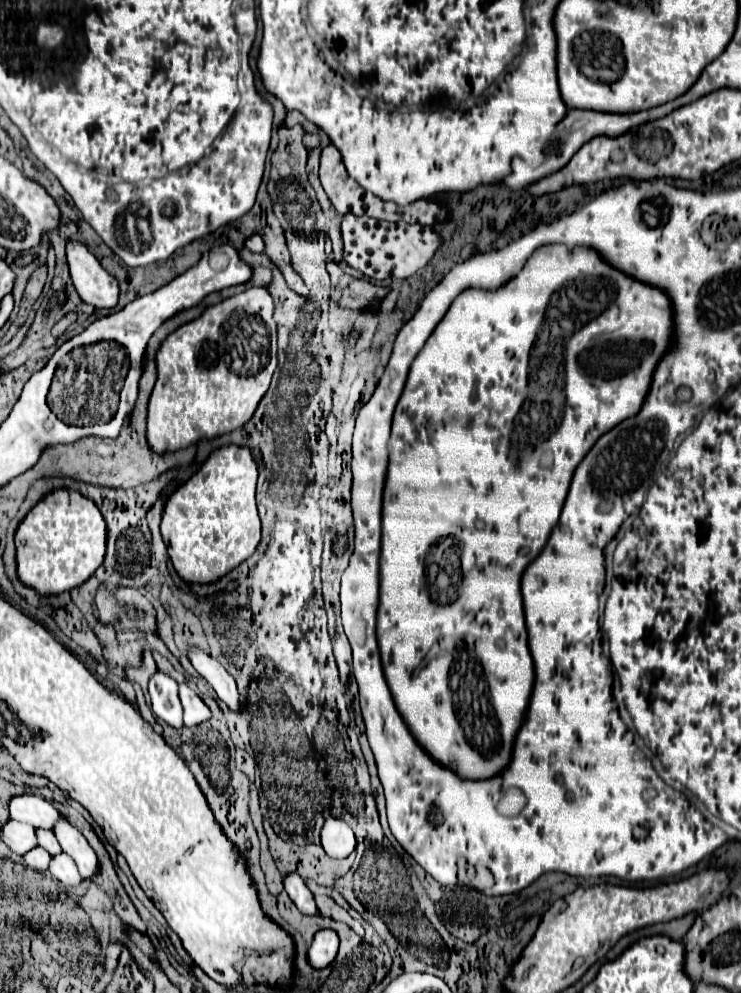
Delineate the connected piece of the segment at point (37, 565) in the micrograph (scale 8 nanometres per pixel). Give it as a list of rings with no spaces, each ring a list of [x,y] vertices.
[[[56,489],[46,493],[24,517],[16,531],[16,561],[20,579],[42,595],[56,595],[82,585],[100,565],[106,553],[106,521],[96,503],[74,489]]]

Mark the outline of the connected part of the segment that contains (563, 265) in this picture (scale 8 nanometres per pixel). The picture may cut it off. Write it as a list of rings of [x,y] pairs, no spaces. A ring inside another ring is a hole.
[[[546,245],[536,249],[522,271],[502,287],[470,287],[468,291],[462,291],[410,365],[404,393],[394,411],[390,435],[390,455],[382,501],[384,549],[380,553],[380,607],[376,637],[386,683],[394,695],[394,703],[398,703],[398,713],[402,719],[406,719],[410,731],[414,731],[414,739],[418,739],[418,745],[426,751],[426,755],[432,755],[436,763],[442,763],[442,767],[450,767],[460,779],[486,781],[498,777],[512,761],[514,741],[526,719],[528,701],[534,689],[534,661],[528,651],[520,577],[528,563],[538,557],[554,525],[558,523],[562,503],[568,495],[578,463],[586,457],[602,433],[610,431],[610,427],[620,423],[620,419],[638,415],[642,409],[658,363],[674,347],[672,315],[672,299],[666,295],[666,291],[618,271],[592,247],[568,249],[562,245]],[[450,537],[460,543],[460,559],[450,557]]]

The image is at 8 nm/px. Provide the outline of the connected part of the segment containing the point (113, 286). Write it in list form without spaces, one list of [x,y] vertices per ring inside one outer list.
[[[68,241],[66,245],[70,275],[82,301],[96,309],[114,309],[118,303],[118,281],[98,263],[86,245]]]

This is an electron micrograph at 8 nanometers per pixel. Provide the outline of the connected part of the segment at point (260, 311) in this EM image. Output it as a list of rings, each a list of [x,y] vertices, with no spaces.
[[[248,289],[168,335],[158,353],[158,381],[148,405],[148,443],[154,451],[176,451],[202,437],[244,427],[268,391],[278,367],[274,301],[268,289]]]

